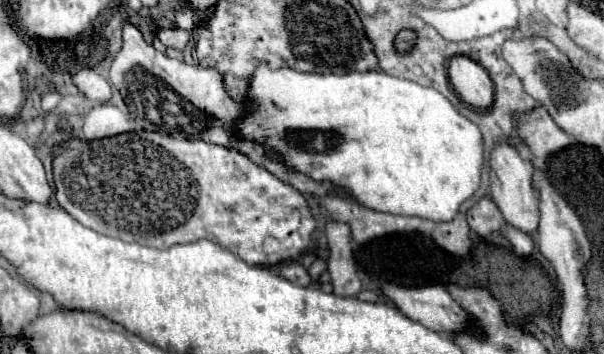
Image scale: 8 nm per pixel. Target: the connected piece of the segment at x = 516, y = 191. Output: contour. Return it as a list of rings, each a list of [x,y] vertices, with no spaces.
[[[505,143],[495,147],[491,153],[491,197],[505,221],[527,235],[537,231],[537,199],[533,199],[533,183],[529,183],[531,177],[533,163],[521,159],[517,147],[505,147]]]

